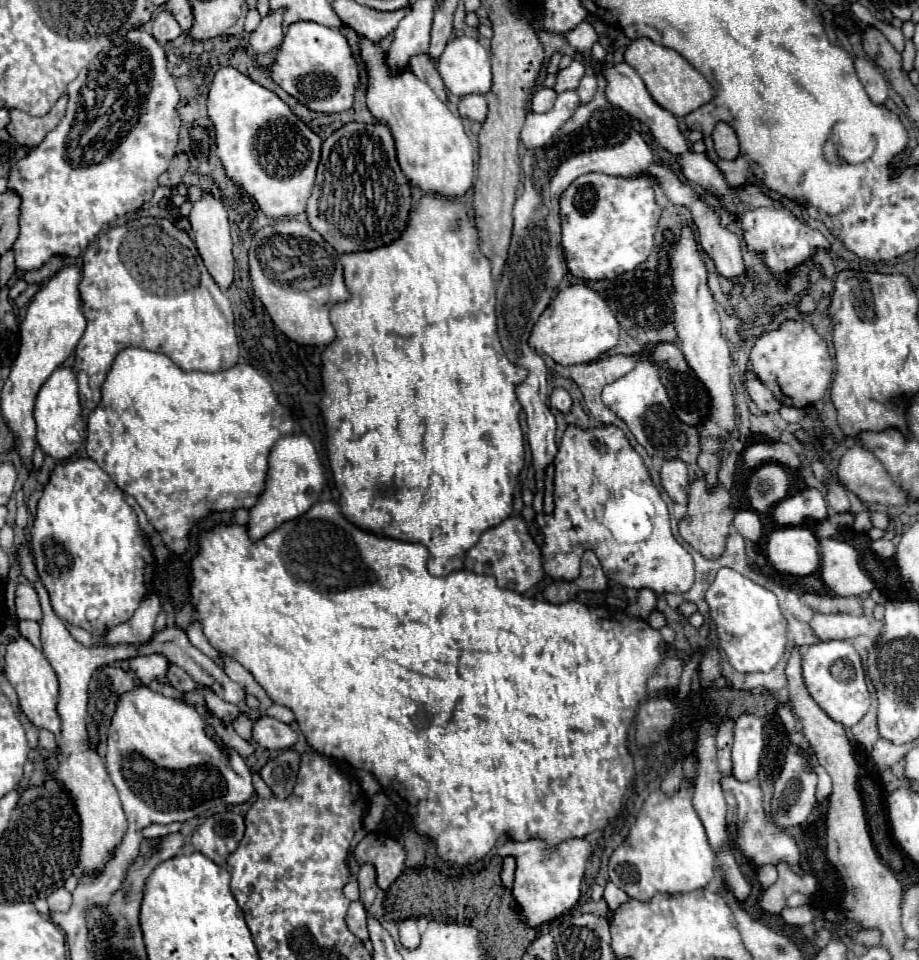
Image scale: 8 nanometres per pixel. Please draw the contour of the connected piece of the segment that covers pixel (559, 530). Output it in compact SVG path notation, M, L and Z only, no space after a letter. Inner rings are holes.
M614 425L584 431L568 427L554 469L554 513L536 517L544 535L542 563L550 577L578 579L582 553L592 549L612 583L632 589L648 587L656 595L684 593L692 587L692 557L674 539L668 507L622 429Z

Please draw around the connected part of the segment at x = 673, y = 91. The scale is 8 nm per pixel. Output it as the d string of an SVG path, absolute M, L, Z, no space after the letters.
M646 37L636 39L626 49L624 61L638 71L638 75L642 77L644 85L648 87L652 99L660 107L674 113L676 117L686 117L688 113L696 111L698 107L702 107L704 103L710 103L714 99L714 87L704 79L702 73L698 73L694 67L690 67L690 63L686 63L686 59L682 59L682 55L678 55L676 51L656 45Z

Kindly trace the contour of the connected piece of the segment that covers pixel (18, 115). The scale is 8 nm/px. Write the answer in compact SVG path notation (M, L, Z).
M62 95L46 117L30 117L24 111L10 109L10 123L6 129L18 143L26 147L36 147L42 143L46 133L50 133L64 117L66 103L68 103L68 95Z

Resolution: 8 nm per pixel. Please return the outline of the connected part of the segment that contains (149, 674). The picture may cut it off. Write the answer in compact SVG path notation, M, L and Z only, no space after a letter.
M136 655L136 657L130 657L128 667L130 667L130 671L134 671L134 675L138 677L138 681L142 685L150 685L150 681L166 675L166 671L168 671L168 663L166 663L164 655Z

